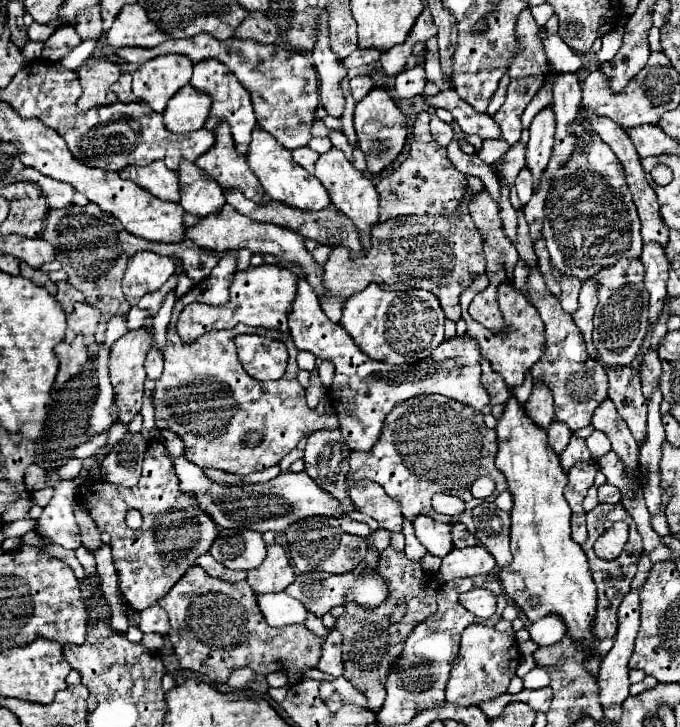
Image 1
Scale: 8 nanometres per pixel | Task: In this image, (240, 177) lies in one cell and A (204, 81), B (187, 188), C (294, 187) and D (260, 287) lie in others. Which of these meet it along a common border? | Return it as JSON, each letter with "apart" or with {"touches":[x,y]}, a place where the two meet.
{"A":{"touches":[231,136]},"B":{"touches":[209,176]},"C":{"touches":[255,175]},"D":"apart"}

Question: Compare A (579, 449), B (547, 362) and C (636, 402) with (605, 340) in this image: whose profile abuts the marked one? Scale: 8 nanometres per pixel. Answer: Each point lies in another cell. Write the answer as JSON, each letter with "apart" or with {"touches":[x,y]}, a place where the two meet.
{"A":"apart","B":{"touches":[601,364]},"C":{"touches":[617,365]}}

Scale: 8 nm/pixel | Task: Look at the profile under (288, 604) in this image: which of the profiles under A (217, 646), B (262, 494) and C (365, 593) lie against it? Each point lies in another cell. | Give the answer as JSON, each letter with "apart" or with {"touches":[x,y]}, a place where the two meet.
{"A":{"touches":[266,621]},"B":"apart","C":{"touches":[297,600]}}

